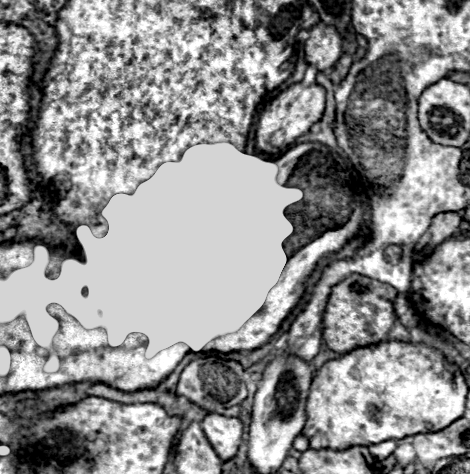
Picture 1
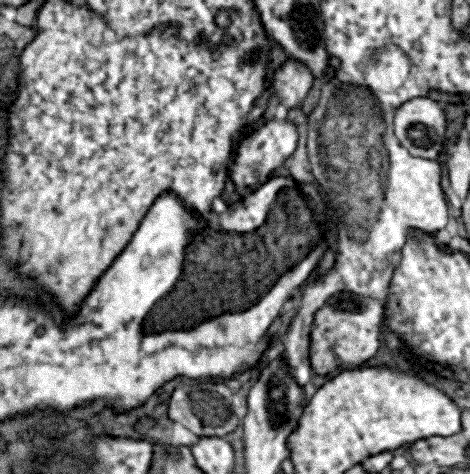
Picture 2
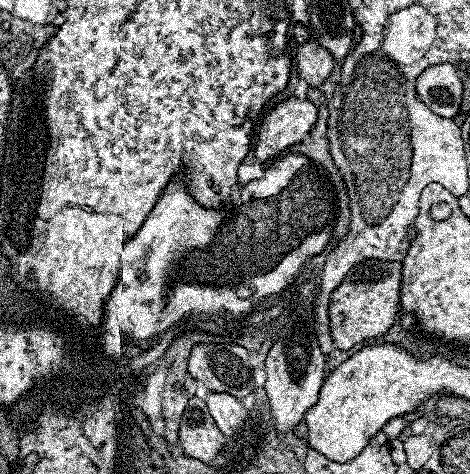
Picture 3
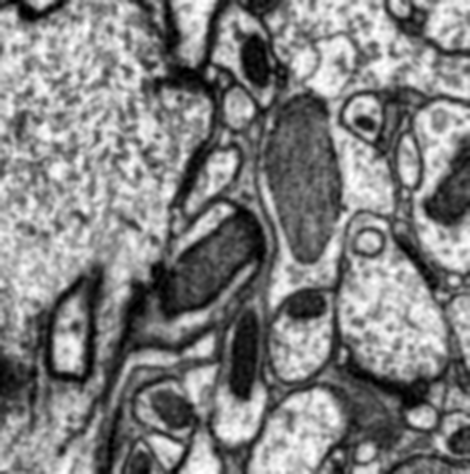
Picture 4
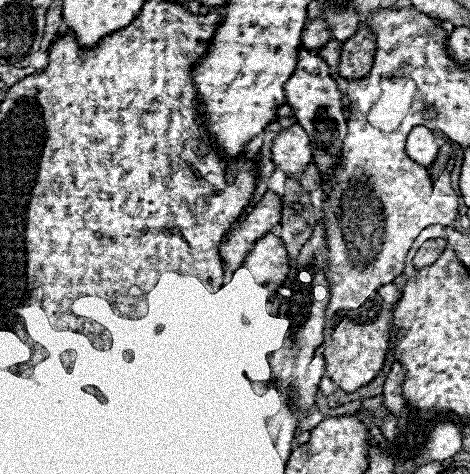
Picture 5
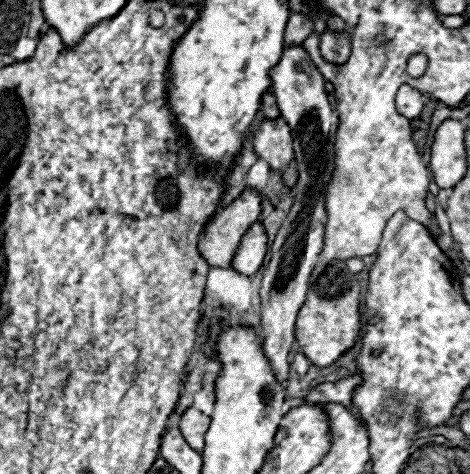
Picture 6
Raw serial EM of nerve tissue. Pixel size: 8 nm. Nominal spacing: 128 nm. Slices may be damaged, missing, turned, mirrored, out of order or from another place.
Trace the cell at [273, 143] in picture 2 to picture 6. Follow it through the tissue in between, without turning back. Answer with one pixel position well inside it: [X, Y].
[218, 243]

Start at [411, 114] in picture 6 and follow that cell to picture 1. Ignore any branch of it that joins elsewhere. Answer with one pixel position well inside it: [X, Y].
[446, 94]

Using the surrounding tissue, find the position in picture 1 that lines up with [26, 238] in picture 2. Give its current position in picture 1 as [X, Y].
[43, 200]

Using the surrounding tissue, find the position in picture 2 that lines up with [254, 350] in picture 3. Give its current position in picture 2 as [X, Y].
[232, 384]

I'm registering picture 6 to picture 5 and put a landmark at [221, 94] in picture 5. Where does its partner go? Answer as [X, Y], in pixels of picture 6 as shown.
[206, 79]

